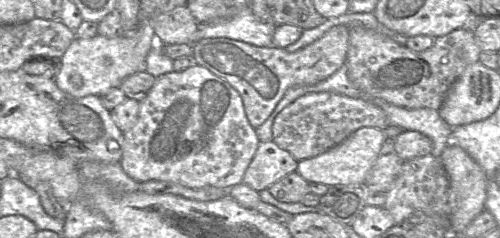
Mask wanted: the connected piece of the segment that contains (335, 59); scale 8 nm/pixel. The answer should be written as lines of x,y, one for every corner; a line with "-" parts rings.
337,25
315,42
295,52
288,52
286,49
278,47
259,47
225,37
203,38
193,44
192,58
196,64
227,80
239,92
246,116
250,124
257,128
266,121
289,88
316,84
341,68
345,64
348,49
349,28
344,25

